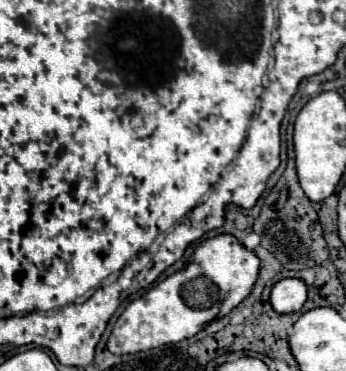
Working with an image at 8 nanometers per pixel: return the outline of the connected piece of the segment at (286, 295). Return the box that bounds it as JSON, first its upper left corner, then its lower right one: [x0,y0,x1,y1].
[270,279,306,315]

